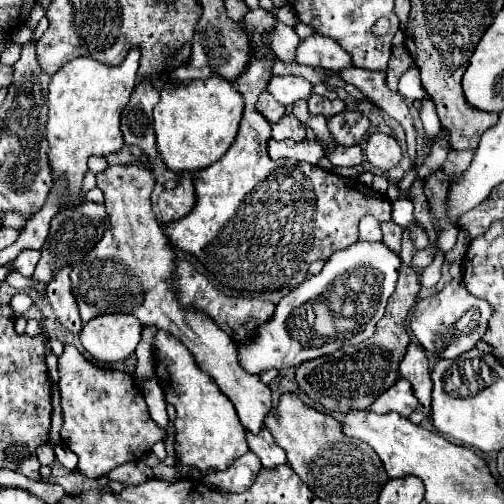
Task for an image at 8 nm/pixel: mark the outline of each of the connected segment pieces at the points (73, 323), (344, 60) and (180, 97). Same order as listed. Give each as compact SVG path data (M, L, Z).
M64 266L60 270L54 272L54 278L48 282L48 288L46 288L46 296L48 296L48 302L50 306L54 308L58 320L74 334L78 334L82 330L82 320L80 320L80 314L78 314L78 304L72 296L72 290L70 290L70 266Z
M312 34L306 40L302 40L296 48L294 60L298 64L320 66L328 70L352 66L350 56L340 48L340 44L336 44L332 38L322 36L322 34Z
M212 74L206 80L190 80L186 84L164 84L160 90L160 102L154 106L154 130L158 152L170 170L202 170L224 156L234 142L238 124L242 118L244 100L232 82Z

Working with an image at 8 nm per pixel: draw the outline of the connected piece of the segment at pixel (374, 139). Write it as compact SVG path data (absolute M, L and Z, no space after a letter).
M372 134L364 148L364 158L368 160L368 164L382 170L396 166L400 162L400 156L402 152L398 142L388 134Z

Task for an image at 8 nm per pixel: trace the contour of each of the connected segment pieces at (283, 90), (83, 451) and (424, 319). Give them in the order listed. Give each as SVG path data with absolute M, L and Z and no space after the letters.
M276 76L268 82L266 90L284 106L294 104L300 98L308 98L312 94L312 86L308 80L298 76Z
M72 344L64 346L58 370L64 418L60 436L78 454L78 472L84 476L100 478L120 464L142 460L158 440L164 440L166 430L148 416L144 396L128 374L92 364Z
M452 280L444 290L416 304L410 328L426 352L432 352L438 358L458 358L462 352L472 350L482 338L484 328L488 326L488 316L492 316L492 308L482 300L476 300L462 282Z

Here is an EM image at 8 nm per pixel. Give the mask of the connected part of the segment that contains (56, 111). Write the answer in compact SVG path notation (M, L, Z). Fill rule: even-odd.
M132 48L128 52L128 56L124 58L122 64L118 66L108 66L102 64L98 60L92 60L88 56L80 56L70 60L68 64L64 64L64 68L60 68L50 82L50 94L48 94L48 142L50 142L50 168L52 168L52 176L66 176L68 180L68 190L62 196L62 206L66 208L66 202L70 196L78 196L80 194L80 186L82 186L82 178L88 172L88 158L90 156L106 156L110 152L118 152L124 146L122 140L122 132L120 132L120 114L124 110L124 106L130 100L130 94L136 86L136 72L138 72L138 60L140 60L140 48Z

